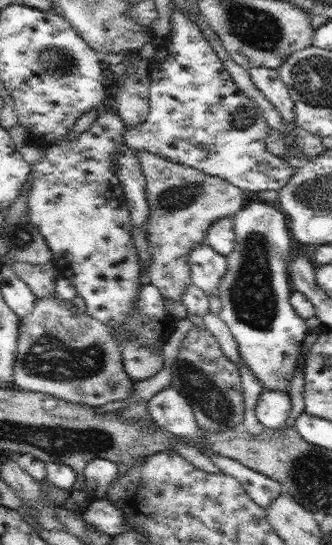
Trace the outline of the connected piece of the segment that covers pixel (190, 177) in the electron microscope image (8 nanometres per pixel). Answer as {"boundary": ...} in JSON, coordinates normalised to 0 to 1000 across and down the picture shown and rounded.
{"boundary":[[[410,277],[434,327],[452,394],[440,406],[458,483],[437,514],[464,523],[500,550],[548,552],[548,539],[575,521],[572,462],[620,437],[627,418],[666,400],[708,394],[735,382],[735,349],[672,327],[602,316],[596,308],[530,301],[464,279]]]}

